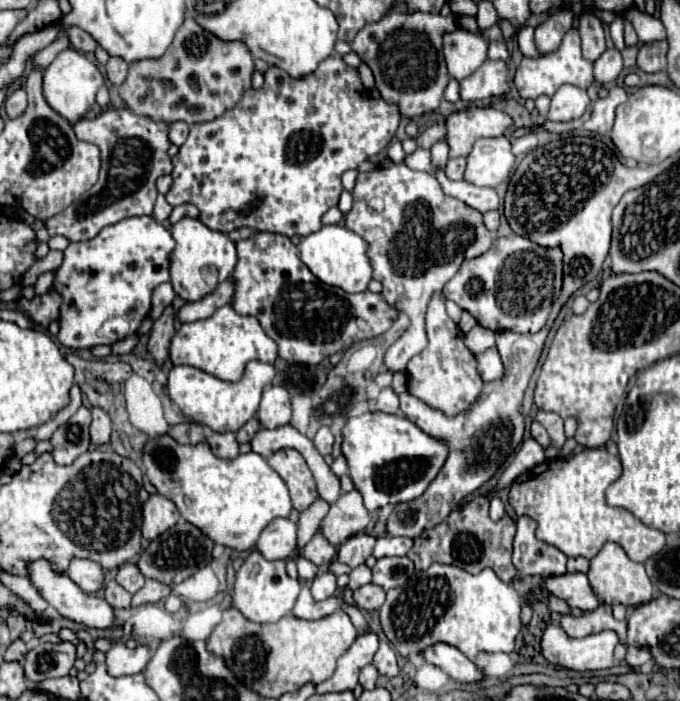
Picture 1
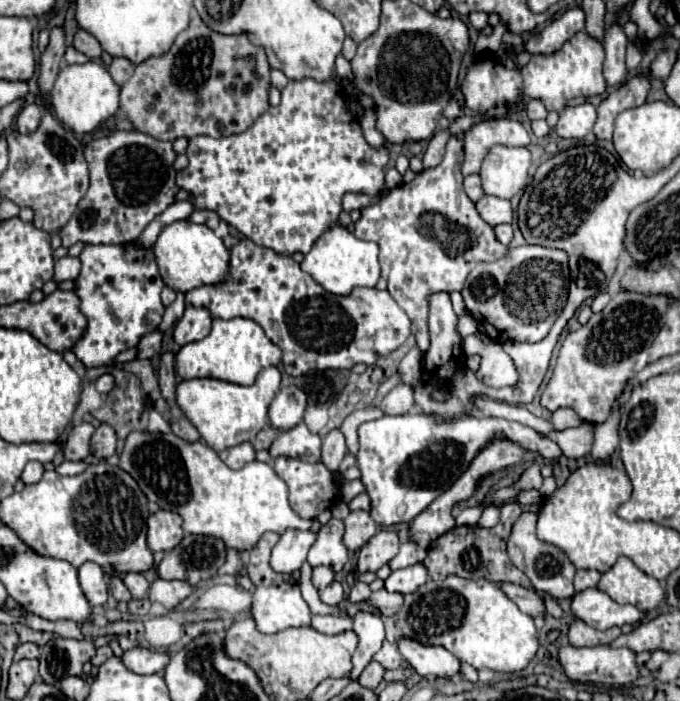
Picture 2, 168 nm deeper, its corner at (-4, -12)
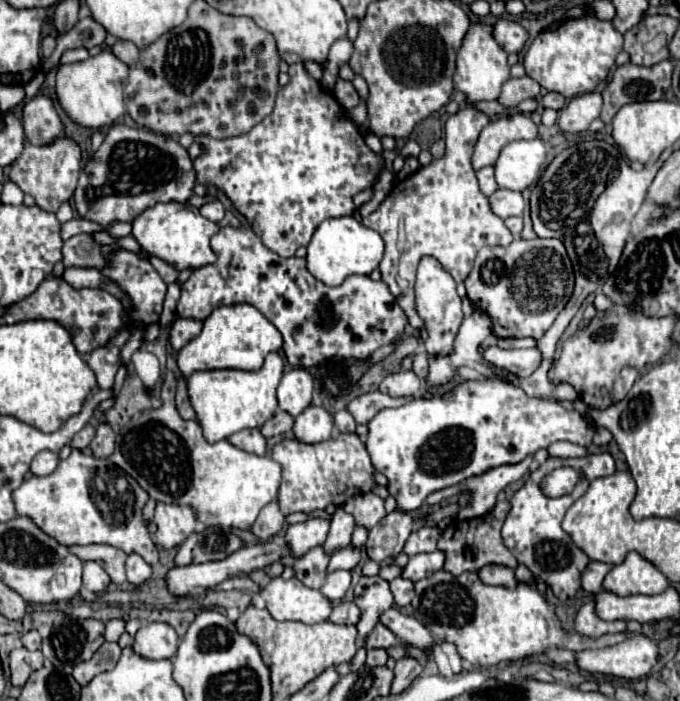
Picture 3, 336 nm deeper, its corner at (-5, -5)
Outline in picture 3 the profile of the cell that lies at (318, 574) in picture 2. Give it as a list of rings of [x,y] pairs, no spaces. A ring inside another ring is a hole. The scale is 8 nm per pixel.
[[[348,545],[348,547],[344,547],[344,549],[340,549],[338,553],[332,555],[328,573],[336,571],[336,569],[348,569],[350,571],[350,569],[354,569],[360,563],[360,559],[362,559],[362,549]]]

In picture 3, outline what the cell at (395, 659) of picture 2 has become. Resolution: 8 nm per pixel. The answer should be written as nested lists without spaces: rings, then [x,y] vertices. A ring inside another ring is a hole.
[[[378,623],[370,633],[368,633],[368,637],[366,637],[366,649],[376,649],[376,647],[384,647],[384,649],[388,649],[388,647],[392,647],[392,645],[396,645],[396,635],[388,629],[388,627],[384,627],[382,623]]]

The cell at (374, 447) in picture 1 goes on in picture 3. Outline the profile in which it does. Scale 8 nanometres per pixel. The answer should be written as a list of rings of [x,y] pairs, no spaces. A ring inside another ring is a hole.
[[[504,379],[464,381],[456,385],[454,391],[444,395],[434,395],[430,399],[414,397],[400,407],[382,409],[368,423],[368,429],[366,447],[372,457],[372,465],[378,473],[384,473],[390,479],[390,495],[398,501],[400,511],[418,509],[432,491],[456,485],[500,465],[520,463],[524,457],[534,455],[538,449],[546,449],[554,441],[590,445],[596,431],[594,425],[590,425],[588,419],[576,409],[558,401],[528,397],[520,387]]]

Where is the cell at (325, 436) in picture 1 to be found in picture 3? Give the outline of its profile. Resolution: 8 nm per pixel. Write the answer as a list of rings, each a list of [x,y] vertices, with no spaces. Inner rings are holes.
[[[342,409],[342,411],[338,411],[334,415],[334,425],[338,427],[340,433],[352,433],[356,429],[356,421],[354,421],[354,417],[346,409]]]

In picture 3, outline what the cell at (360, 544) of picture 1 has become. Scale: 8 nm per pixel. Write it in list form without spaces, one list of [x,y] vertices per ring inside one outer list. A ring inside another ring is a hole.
[[[392,511],[388,513],[376,527],[370,529],[368,541],[366,541],[366,553],[372,561],[380,563],[388,557],[394,557],[402,551],[404,545],[400,545],[398,531],[404,531],[404,543],[412,531],[412,517],[404,511]]]

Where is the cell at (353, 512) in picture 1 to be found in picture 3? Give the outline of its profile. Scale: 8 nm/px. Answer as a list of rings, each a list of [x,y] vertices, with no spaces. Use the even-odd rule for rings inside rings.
[[[362,493],[350,497],[342,509],[356,519],[356,525],[362,525],[366,529],[372,529],[380,519],[386,517],[384,499],[380,499],[374,493]]]

